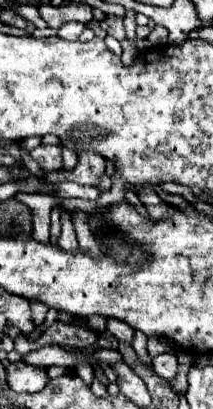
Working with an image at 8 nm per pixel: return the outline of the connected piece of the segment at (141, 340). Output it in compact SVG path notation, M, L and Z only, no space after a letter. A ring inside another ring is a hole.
M136 330L133 337L132 347L136 351L136 353L138 353L138 356L140 357L140 359L142 359L142 362L146 363L146 365L151 366L152 358L148 355L146 349L147 340L148 337L144 335L144 333Z

